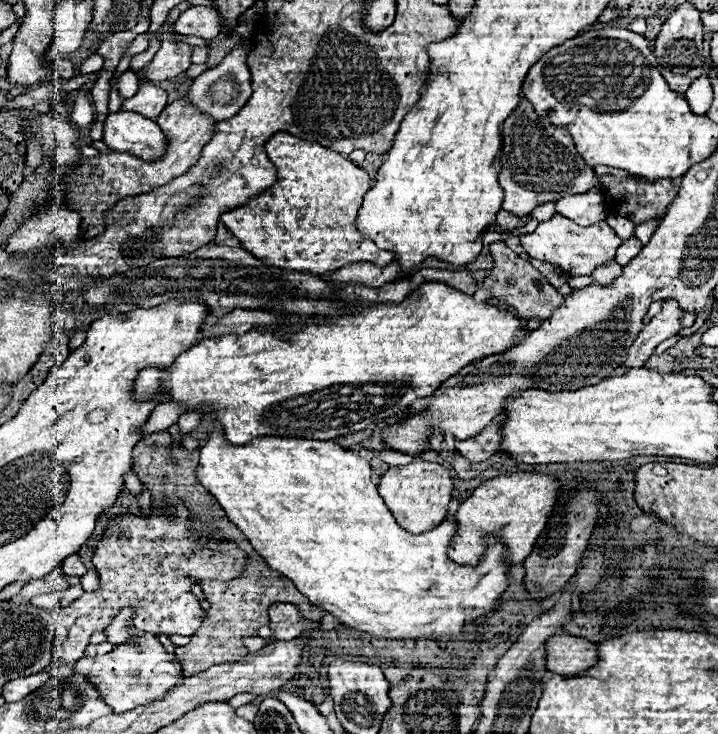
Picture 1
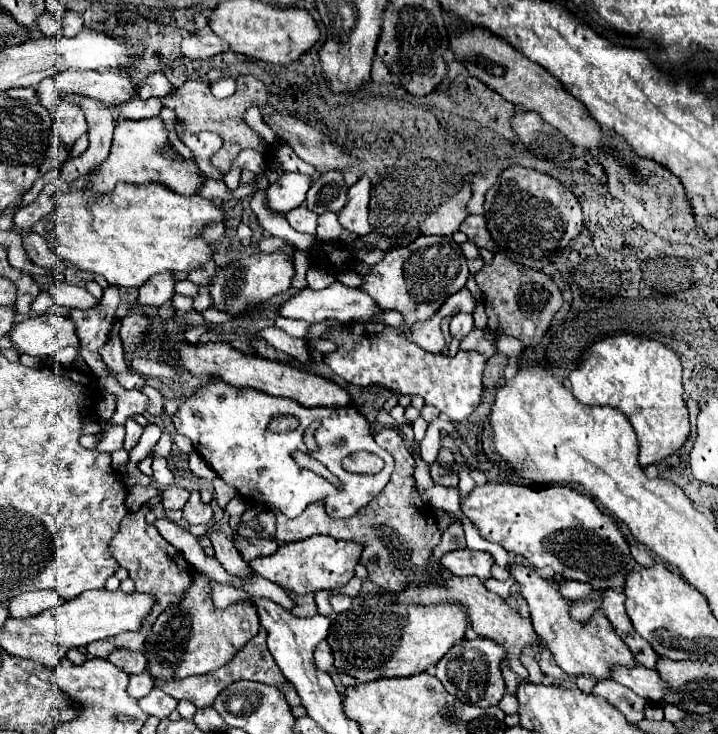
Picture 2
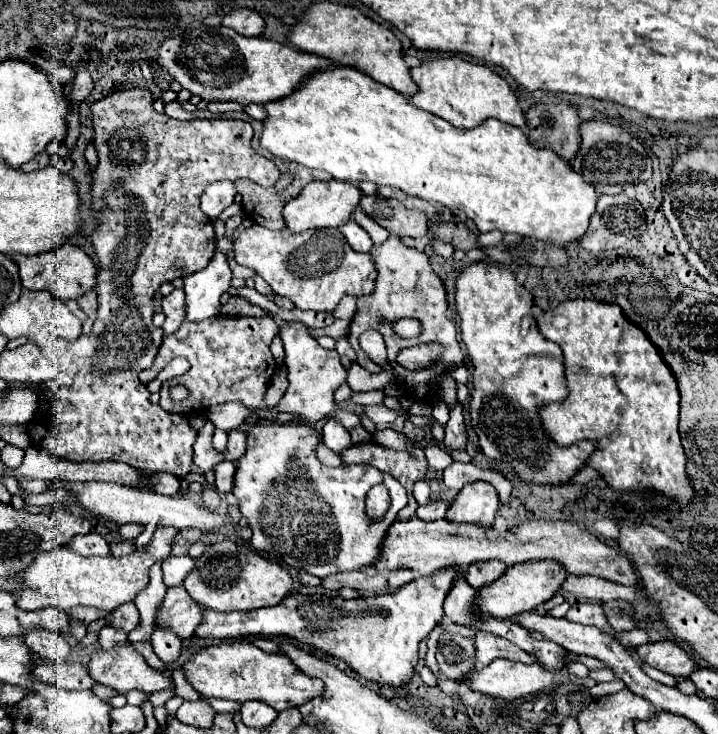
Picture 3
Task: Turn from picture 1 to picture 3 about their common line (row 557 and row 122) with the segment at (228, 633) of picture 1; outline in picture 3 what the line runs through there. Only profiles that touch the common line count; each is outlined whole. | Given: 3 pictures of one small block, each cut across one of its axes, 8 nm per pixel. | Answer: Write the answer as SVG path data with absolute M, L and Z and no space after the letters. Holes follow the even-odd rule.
M252 120L252 128L254 128L252 148L254 148L258 154L262 154L262 156L268 156L268 158L278 166L278 170L284 170L286 174L292 174L292 184L290 184L286 190L260 188L258 184L254 184L254 182L250 182L250 180L236 180L234 184L236 184L238 194L242 196L242 204L244 204L244 208L250 210L250 212L244 212L246 218L250 218L252 222L256 222L256 224L260 224L260 226L264 226L264 228L270 228L270 230L282 230L282 228L284 228L282 208L284 208L286 202L290 202L292 198L296 198L296 196L300 194L300 190L304 188L304 180L306 180L306 178L332 178L332 176L330 176L330 174L324 174L322 170L310 170L310 168L304 168L304 166L300 166L300 164L292 164L292 162L284 162L284 160L280 160L280 158L274 158L274 156L268 154L268 150L264 150L264 148L260 146L260 142L258 142L258 136L260 136L260 132L262 132L262 124L260 124L258 120Z

